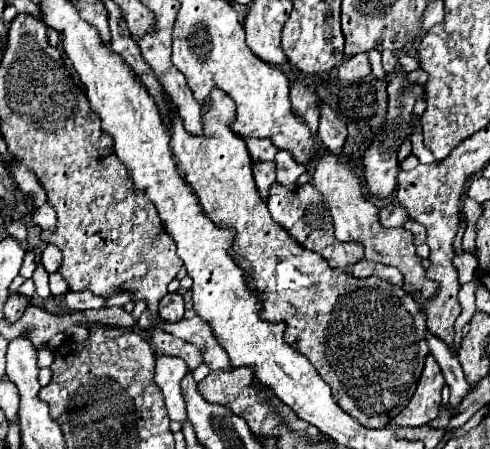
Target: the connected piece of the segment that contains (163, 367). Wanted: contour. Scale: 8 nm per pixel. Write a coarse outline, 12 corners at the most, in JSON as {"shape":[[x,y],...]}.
{"shape":[[160,355],[154,383],[164,395],[170,419],[184,423],[180,381],[188,367],[178,357]]}

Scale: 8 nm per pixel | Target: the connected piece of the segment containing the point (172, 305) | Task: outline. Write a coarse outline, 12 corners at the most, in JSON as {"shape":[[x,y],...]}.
{"shape":[[166,293],[158,309],[164,321],[184,317],[180,293]]}

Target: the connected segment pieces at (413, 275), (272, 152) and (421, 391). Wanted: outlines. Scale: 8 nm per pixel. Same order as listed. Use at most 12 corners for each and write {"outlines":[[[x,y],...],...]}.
{"outlines":[[[320,155],[312,185],[330,205],[338,241],[398,267],[420,299],[426,277],[404,227],[384,229],[344,155]],[[246,139],[252,161],[274,161],[272,141]],[[432,355],[408,407],[390,425],[420,427],[438,417],[444,377]]]}

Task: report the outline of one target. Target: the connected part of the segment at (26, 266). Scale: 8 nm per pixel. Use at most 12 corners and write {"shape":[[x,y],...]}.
{"shape":[[35,255],[24,256],[20,275],[30,279],[36,269]]}

